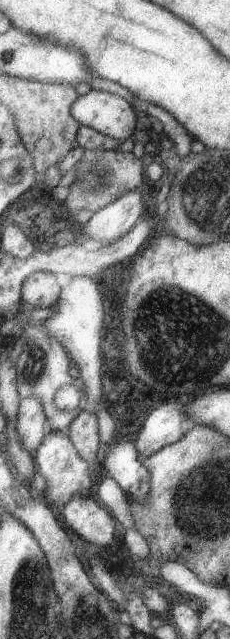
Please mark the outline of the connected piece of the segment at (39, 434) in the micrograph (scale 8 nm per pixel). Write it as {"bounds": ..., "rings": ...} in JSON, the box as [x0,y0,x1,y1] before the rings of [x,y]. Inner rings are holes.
{"bounds":[19,397,51,451],"rings":[[[39,397],[26,398],[21,403],[19,432],[28,451],[38,451],[51,433],[46,408]]]}

